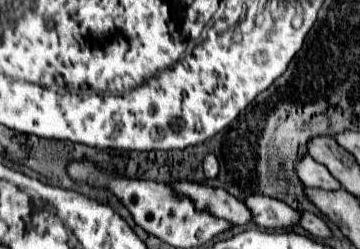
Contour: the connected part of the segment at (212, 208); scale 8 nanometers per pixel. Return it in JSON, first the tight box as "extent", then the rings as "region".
{"extent":[169,181,251,225],"region":[[[175,181],[175,183],[169,183],[169,187],[175,189],[175,193],[181,193],[181,197],[191,199],[195,209],[199,211],[231,221],[233,225],[245,225],[251,221],[251,213],[243,205],[243,201],[229,195],[225,189],[201,185],[195,181]]]}

